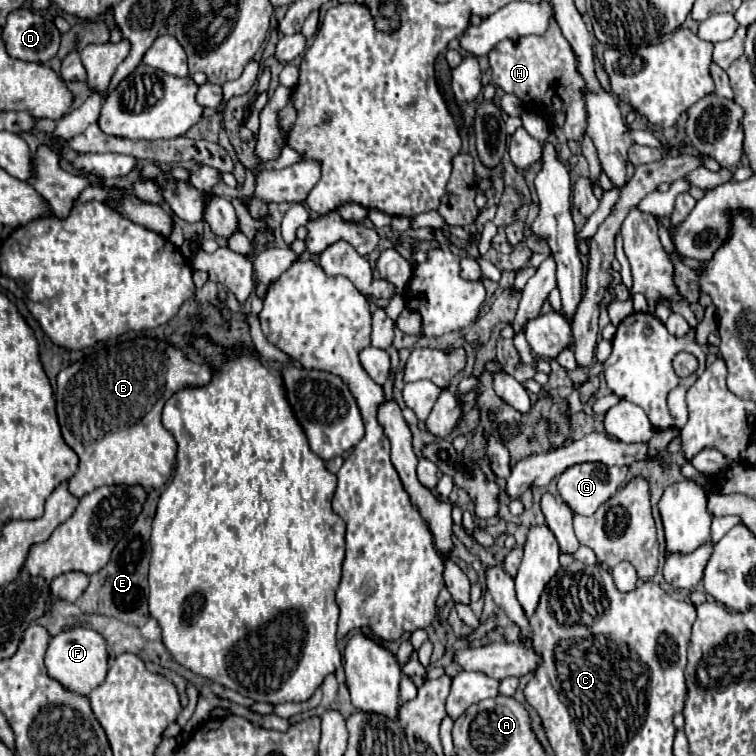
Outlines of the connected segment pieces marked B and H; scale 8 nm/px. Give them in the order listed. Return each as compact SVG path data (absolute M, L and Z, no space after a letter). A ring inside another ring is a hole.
M140 336L136 340L110 340L96 346L90 354L78 362L66 366L56 376L56 412L66 444L78 454L82 468L70 478L70 492L76 498L86 496L104 484L142 484L144 488L164 486L176 464L176 440L162 426L162 408L178 390L200 388L210 384L214 368L208 364L194 364L186 358L186 352L172 346L166 340Z
M550 20L548 30L542 36L522 36L514 40L498 42L488 54L492 80L504 92L516 96L524 108L542 110L552 122L552 132L560 144L568 140L582 140L586 134L586 82L578 72L578 58L562 36L556 20ZM550 104L550 106L540 106Z

